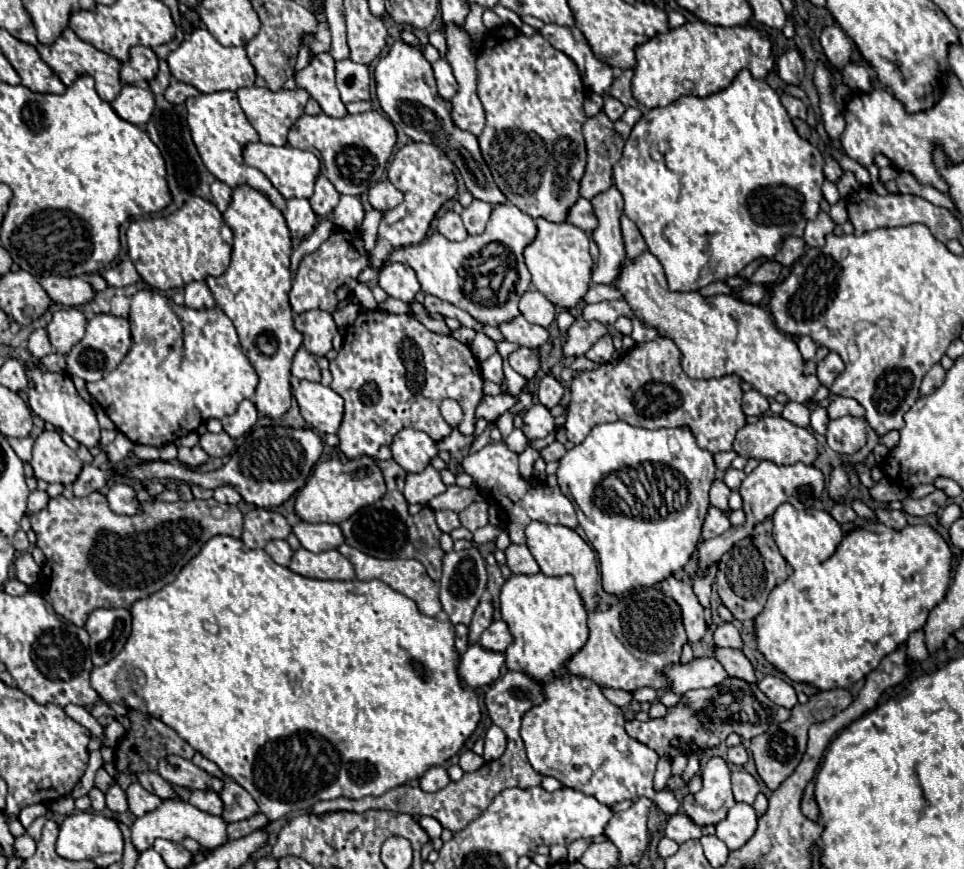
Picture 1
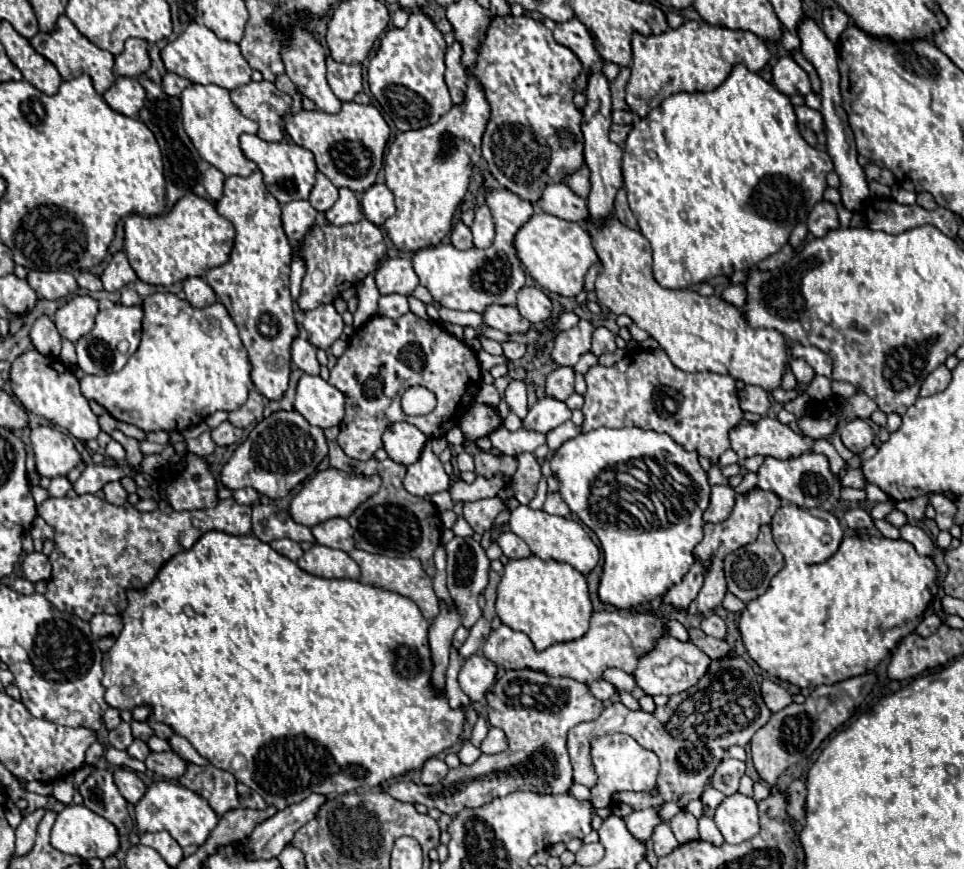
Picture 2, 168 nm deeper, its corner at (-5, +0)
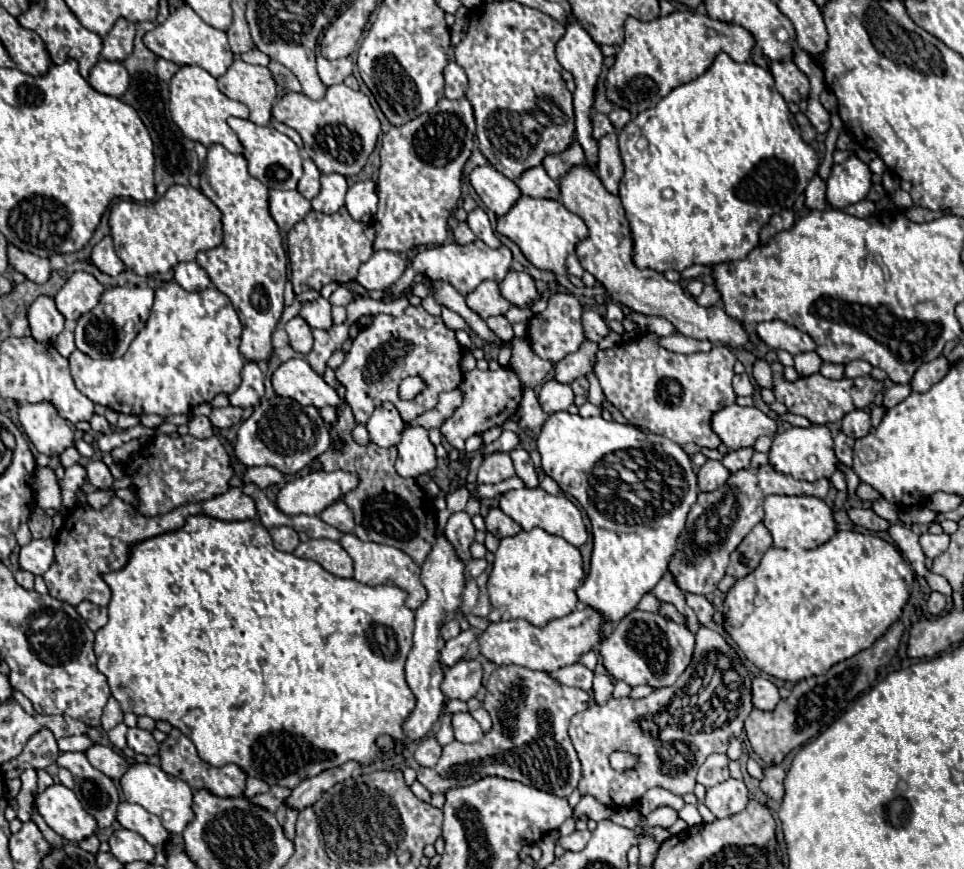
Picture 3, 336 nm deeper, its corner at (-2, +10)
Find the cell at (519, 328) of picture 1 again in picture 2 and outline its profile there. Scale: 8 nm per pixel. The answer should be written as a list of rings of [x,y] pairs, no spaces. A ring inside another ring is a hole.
[[[493,304],[493,306],[487,306],[481,316],[483,316],[483,326],[487,324],[489,328],[497,328],[497,330],[503,330],[509,334],[527,332],[531,328],[531,322],[525,320],[515,306]]]

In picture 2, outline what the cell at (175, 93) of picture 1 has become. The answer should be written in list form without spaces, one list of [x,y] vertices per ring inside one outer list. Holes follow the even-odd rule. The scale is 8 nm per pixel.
[[[167,72],[167,74],[163,76],[163,90],[165,90],[169,96],[179,96],[189,84],[191,84],[191,82],[189,82],[187,78],[181,78],[181,76],[171,74],[171,72]]]

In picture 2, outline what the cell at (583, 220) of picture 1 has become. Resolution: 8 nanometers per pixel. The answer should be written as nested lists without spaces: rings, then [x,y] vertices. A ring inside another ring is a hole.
[[[549,184],[543,188],[541,198],[535,208],[553,214],[569,222],[585,222],[589,218],[589,208],[583,198],[577,198],[565,184]]]

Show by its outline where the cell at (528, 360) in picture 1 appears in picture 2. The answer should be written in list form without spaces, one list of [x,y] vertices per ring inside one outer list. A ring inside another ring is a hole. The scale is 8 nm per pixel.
[[[501,342],[501,348],[503,348],[503,354],[509,358],[509,360],[519,360],[525,352],[527,352],[527,346],[525,344],[519,344],[519,342]]]

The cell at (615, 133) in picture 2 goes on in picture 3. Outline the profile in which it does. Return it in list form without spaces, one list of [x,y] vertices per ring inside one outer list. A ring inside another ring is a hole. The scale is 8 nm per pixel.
[[[598,112],[592,114],[592,122],[594,122],[594,138],[596,138],[596,140],[616,130],[614,124],[610,124],[610,120],[608,120],[606,114],[598,114]]]

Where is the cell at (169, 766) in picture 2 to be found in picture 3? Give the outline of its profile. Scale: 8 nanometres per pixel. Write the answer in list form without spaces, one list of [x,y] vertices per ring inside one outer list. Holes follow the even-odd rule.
[[[130,728],[128,734],[128,746],[138,752],[138,754],[144,754],[144,756],[154,756],[160,752],[160,744],[156,742],[156,738],[152,736],[152,732],[148,730],[142,730],[142,728]]]

